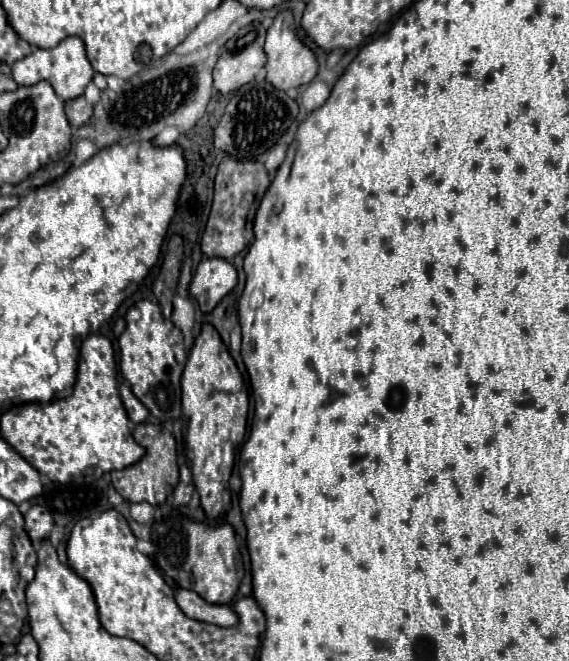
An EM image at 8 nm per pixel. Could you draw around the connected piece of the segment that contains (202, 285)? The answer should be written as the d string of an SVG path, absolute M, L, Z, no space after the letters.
M203 259L197 265L197 271L189 283L189 293L197 299L203 313L211 313L235 285L237 285L237 271L233 265L229 265L225 259Z

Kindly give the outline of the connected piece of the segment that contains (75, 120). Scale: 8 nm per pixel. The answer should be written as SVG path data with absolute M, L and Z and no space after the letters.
M81 95L81 97L75 97L75 99L65 101L65 113L67 113L67 119L69 119L69 123L73 127L81 127L83 123L89 121L89 117L93 113L93 107Z

